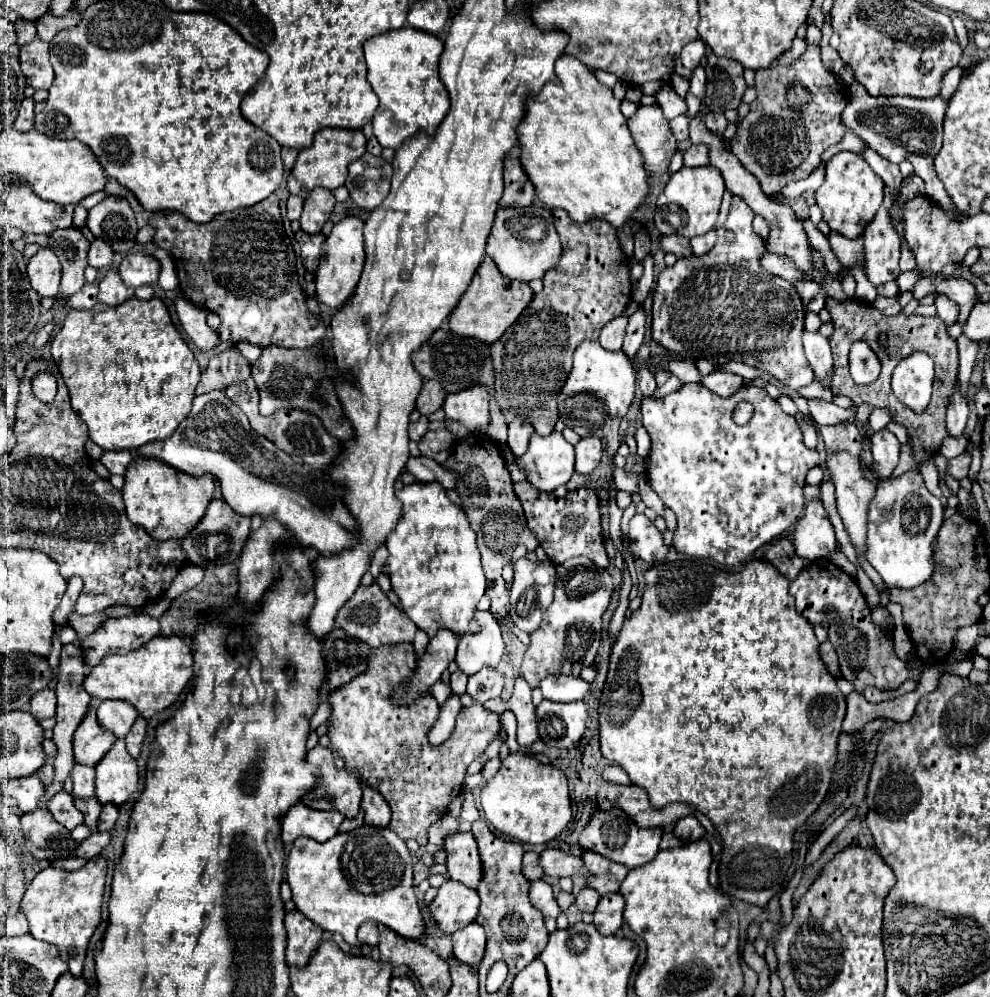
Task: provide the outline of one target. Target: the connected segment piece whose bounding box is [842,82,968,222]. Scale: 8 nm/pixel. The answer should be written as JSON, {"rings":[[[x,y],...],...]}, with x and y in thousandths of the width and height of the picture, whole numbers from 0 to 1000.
{"rings":[[[863,82],[857,90],[857,102],[851,114],[851,122],[859,132],[871,138],[879,150],[887,152],[895,160],[903,164],[909,164],[911,160],[921,162],[923,173],[935,183],[933,195],[941,199],[945,205],[949,205],[956,213],[964,215],[968,223],[974,223],[974,219],[978,217],[966,211],[964,203],[958,199],[952,183],[943,173],[943,156],[952,146],[952,120],[954,120],[956,108],[958,108],[958,102],[952,100],[949,96],[933,98],[933,100],[915,98],[915,96],[901,96],[901,98],[879,96],[871,84]]]}

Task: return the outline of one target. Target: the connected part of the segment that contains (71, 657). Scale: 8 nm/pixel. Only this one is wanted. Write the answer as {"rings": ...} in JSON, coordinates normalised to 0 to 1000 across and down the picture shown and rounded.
{"rings":[[[79,644],[71,646],[69,650],[65,648],[63,660],[61,660],[61,672],[59,672],[59,686],[57,686],[57,698],[59,698],[59,712],[57,712],[57,728],[55,728],[55,738],[53,742],[57,744],[57,760],[55,760],[55,784],[48,786],[44,790],[44,798],[40,800],[40,810],[46,810],[48,800],[53,800],[55,796],[59,796],[65,788],[65,782],[71,778],[73,768],[75,768],[75,756],[73,756],[73,736],[79,730],[79,726],[83,724],[83,720],[89,716],[91,712],[91,704],[93,700],[81,692],[83,684],[87,680],[87,670],[85,670],[85,658],[81,656],[81,648]]]}

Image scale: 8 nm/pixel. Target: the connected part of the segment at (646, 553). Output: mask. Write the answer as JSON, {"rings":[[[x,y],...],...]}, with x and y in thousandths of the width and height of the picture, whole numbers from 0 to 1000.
{"rings":[[[640,516],[640,520],[634,526],[634,546],[642,560],[648,560],[651,564],[663,564],[669,562],[675,556],[675,550],[669,544],[669,536],[657,524],[651,516]]]}

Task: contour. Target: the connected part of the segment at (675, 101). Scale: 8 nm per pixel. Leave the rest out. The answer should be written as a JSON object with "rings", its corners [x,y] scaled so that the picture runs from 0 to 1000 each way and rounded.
{"rings":[[[669,86],[669,88],[661,94],[661,98],[663,98],[665,106],[669,108],[673,120],[679,120],[679,118],[691,114],[691,110],[695,110],[693,100],[687,98],[687,96],[681,92],[679,86]]]}

